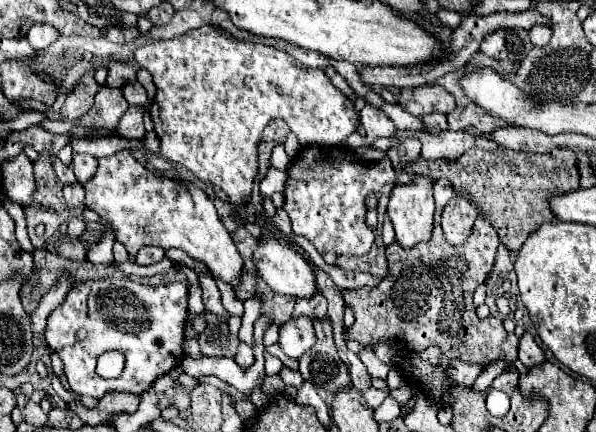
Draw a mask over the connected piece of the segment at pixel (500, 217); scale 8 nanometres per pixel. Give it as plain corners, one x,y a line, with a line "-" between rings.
480,148
466,150
456,162
446,160
422,160
416,158
402,167
403,173
426,174
434,178
448,178
452,188
466,196
454,196
442,210
442,230
450,244
462,244
468,238
470,226
478,216
484,216
498,232
500,242
510,250
518,252
540,224
554,220
548,212
548,194
568,194
580,188
580,172
576,152
572,148
560,148
560,158
540,158
530,152
494,150
486,152

